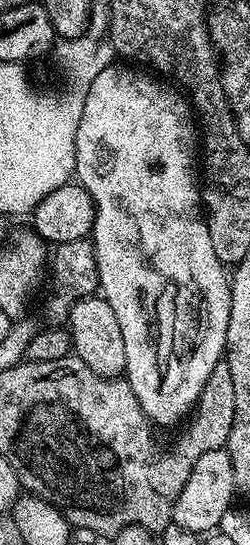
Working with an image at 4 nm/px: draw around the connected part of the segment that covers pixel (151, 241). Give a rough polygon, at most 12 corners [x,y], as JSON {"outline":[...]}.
{"outline":[[101,70],[75,137],[101,298],[151,424],[223,362],[196,119]]}

